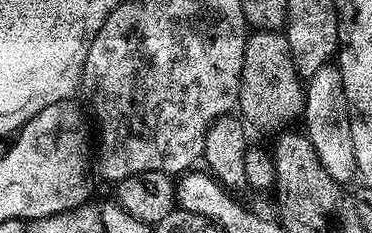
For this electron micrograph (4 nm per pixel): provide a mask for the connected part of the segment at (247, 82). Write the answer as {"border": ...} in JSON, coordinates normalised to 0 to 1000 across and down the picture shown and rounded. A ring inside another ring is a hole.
{"border":[[[683,129],[664,159],[656,206],[656,275],[637,446],[648,502],[675,545],[696,541],[704,558],[731,558],[742,541],[763,549],[774,524],[798,528],[809,511],[817,442],[823,442],[817,352],[785,275],[766,142],[745,129]]]}

